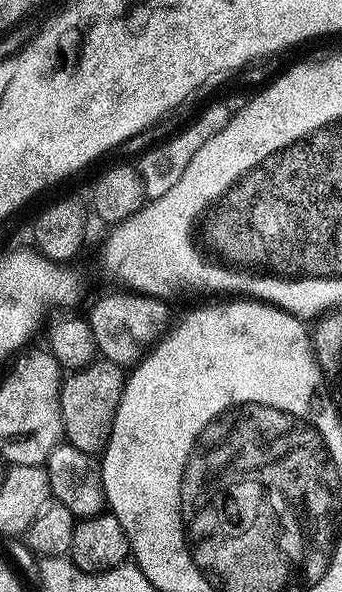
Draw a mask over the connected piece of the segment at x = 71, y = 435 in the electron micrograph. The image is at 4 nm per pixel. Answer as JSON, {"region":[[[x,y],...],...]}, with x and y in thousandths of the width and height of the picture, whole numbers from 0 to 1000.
{"region":[[[272,606],[251,622],[202,628],[175,647],[184,743],[234,764],[281,769],[316,748],[327,709],[363,659],[365,625],[327,610]]]}

